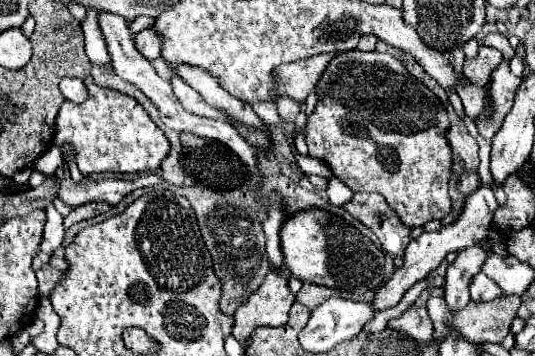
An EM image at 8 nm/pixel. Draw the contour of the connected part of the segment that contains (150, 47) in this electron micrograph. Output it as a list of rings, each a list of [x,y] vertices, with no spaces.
[[[152,27],[136,33],[136,35],[134,35],[134,43],[136,43],[136,49],[138,49],[148,61],[160,57],[158,37],[154,37],[154,29],[152,29]]]

